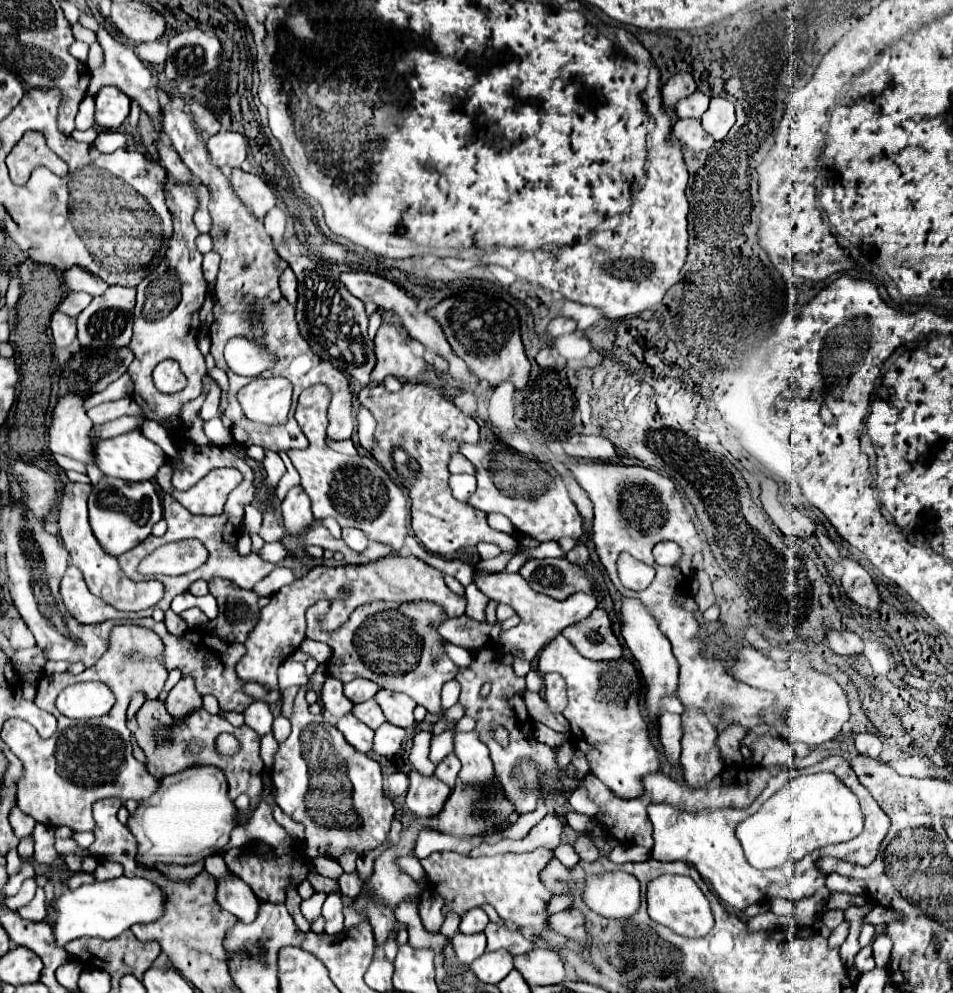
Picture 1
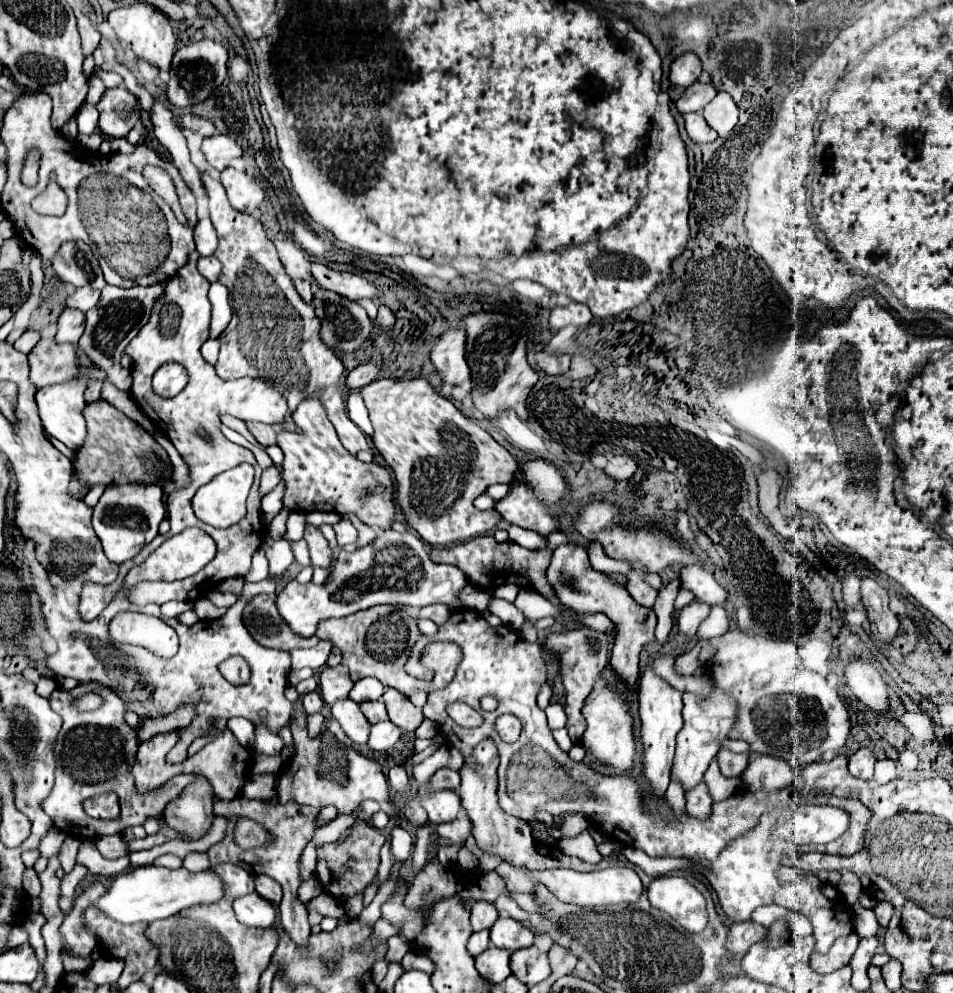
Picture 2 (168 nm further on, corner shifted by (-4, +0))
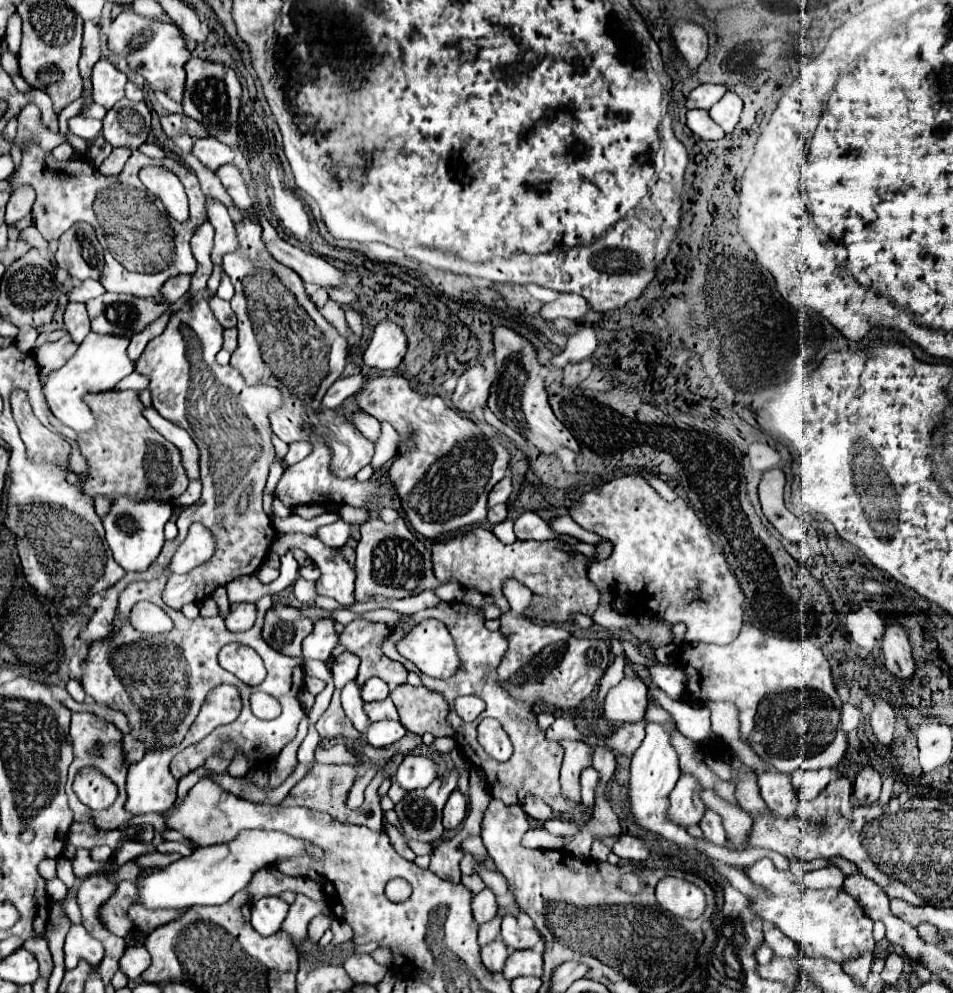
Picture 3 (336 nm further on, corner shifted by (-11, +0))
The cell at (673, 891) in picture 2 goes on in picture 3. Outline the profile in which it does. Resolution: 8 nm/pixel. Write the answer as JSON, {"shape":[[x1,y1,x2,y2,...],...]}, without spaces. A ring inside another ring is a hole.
{"shape":[[664,877,656,885,656,899,658,903,668,909,676,917,696,919,704,913,704,893,694,883,676,879,676,877]]}

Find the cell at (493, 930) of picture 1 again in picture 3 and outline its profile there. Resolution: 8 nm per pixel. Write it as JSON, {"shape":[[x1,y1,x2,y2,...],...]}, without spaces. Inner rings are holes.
{"shape":[[504,915,502,917,502,941,506,943,506,947,512,949,530,949,538,943,540,933,536,929,522,929,516,923,516,917,512,915]]}

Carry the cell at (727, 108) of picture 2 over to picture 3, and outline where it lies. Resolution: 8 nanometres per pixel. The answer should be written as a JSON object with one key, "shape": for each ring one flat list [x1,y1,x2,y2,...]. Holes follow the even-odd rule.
{"shape":[[728,91,710,109,710,117,724,129,724,133,732,133,732,129,740,119,740,113,742,113,742,99,732,91]]}

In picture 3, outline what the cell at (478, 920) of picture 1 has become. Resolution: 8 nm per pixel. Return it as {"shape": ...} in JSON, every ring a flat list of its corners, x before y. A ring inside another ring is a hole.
{"shape":[[482,889,472,897,472,915,478,923,490,921,492,917,496,917,496,911,498,911,498,903,490,889]]}

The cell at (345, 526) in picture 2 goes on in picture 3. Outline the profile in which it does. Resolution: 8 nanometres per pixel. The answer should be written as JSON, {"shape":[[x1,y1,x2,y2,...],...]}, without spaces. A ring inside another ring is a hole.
{"shape":[[336,521,332,525,324,525,316,531,316,537,320,541,324,541,324,545,334,547,334,549,342,547,350,539,350,535,352,535,352,529,346,521]]}

